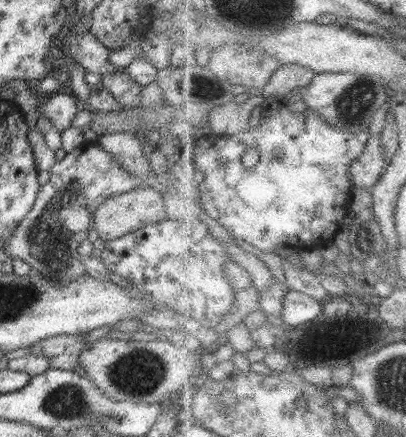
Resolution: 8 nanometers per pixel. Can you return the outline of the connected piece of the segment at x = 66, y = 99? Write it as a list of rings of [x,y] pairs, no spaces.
[[[70,91],[64,93],[57,93],[55,97],[51,97],[47,103],[39,103],[38,105],[38,117],[43,115],[43,117],[49,119],[52,123],[53,128],[59,130],[65,130],[70,127],[70,123],[73,122],[75,115],[81,109],[79,100]]]

